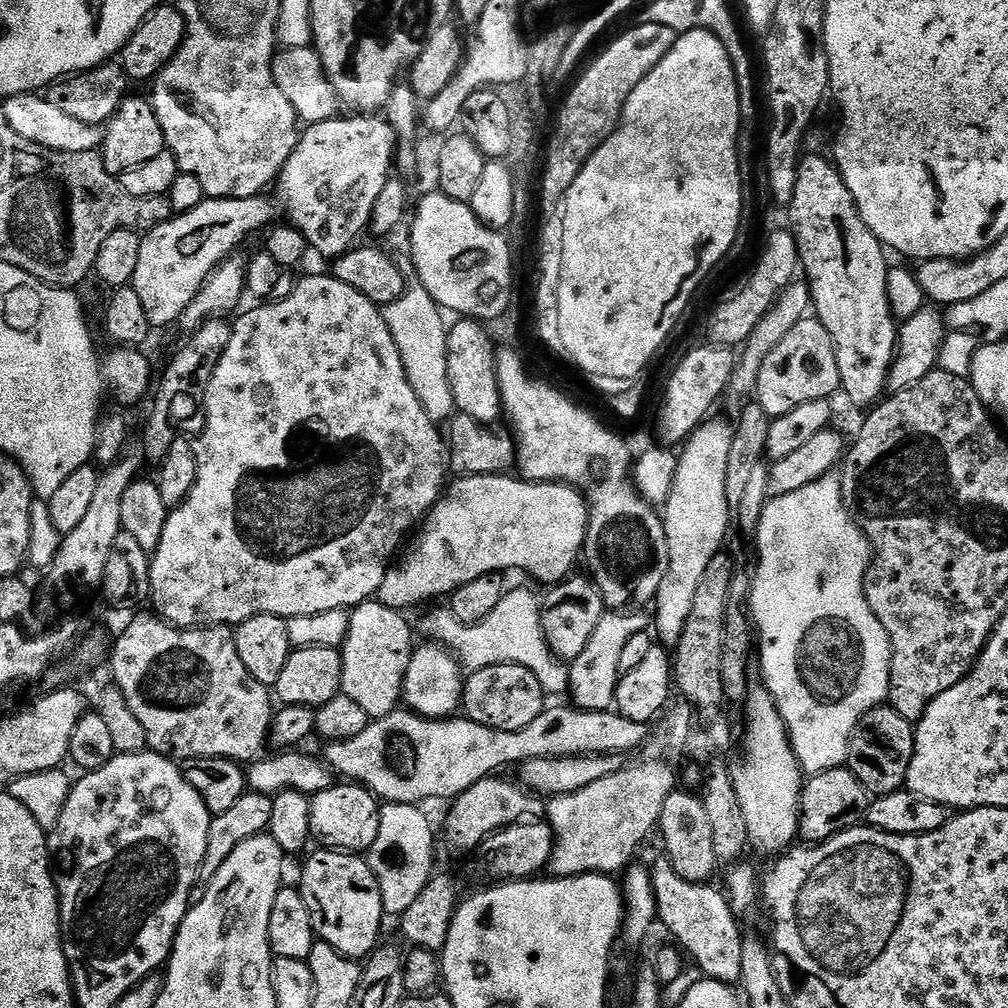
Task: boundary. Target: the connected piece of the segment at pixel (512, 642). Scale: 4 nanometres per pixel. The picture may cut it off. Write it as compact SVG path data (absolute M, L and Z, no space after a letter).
M516 588L505 591L504 596L482 618L477 624L463 624L454 618L451 607L436 608L428 612L418 624L418 632L429 641L443 646L448 652L454 654L455 658L469 673L482 670L491 664L517 664L526 666L534 678L544 687L545 693L568 692L568 670L569 665L558 659L550 650L550 646L544 637L544 631L540 625L540 614L542 611L541 601L536 601L532 592L524 588Z

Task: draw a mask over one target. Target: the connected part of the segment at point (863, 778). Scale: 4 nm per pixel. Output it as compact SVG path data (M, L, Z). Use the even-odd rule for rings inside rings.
M890 706L872 708L860 719L850 738L846 767L873 797L889 796L907 785L915 741L916 730L913 721L902 718Z

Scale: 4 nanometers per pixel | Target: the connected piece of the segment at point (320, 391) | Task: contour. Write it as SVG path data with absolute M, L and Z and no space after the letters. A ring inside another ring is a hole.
M325 274L325 276L304 276L300 281L295 281L291 294L284 300L264 302L259 306L252 307L256 308L250 309L245 316L237 315L235 317L237 320L234 320L232 324L230 342L226 346L226 350L220 355L218 366L210 378L208 389L204 392L202 435L199 437L201 440L197 439L194 444L196 449L196 481L194 486L190 490L188 499L183 500L180 507L169 511L168 521L162 530L162 538L158 542L155 552L151 553L152 569L150 570L150 582L152 583L152 594L150 604L156 607L153 608L155 615L159 616L161 620L167 620L169 624L174 625L176 628L235 626L262 614L287 618L289 616L301 616L302 614L322 614L326 610L338 610L339 608L351 610L360 604L365 604L367 600L373 599L379 593L390 565L397 559L396 551L399 550L400 543L404 540L404 535L412 527L415 529L427 517L446 488L446 483L444 484L444 468L446 472L445 437L442 435L442 432L436 429L439 428L437 421L431 420L426 414L422 402L418 402L418 394L414 394L414 390L406 378L406 370L402 366L402 354L390 334L388 322L384 319L383 311L377 305L369 302L358 290L354 290L354 286L346 286L346 282L336 279L331 274Z

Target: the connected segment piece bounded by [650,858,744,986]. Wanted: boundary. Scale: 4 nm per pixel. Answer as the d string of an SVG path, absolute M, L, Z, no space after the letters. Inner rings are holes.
M660 858L656 865L651 865L650 871L656 895L656 915L659 923L668 927L672 940L688 956L692 955L693 962L697 964L695 967L707 979L729 986L739 985L744 936L729 897L721 889L720 893L718 889L710 888L707 883L695 884L680 878L666 858Z

